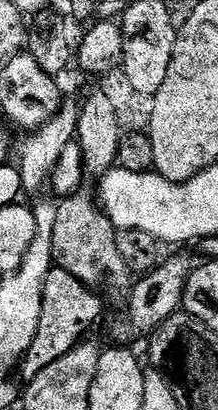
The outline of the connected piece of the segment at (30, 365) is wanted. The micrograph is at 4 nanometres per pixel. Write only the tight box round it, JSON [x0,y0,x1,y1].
[20,268,102,380]

